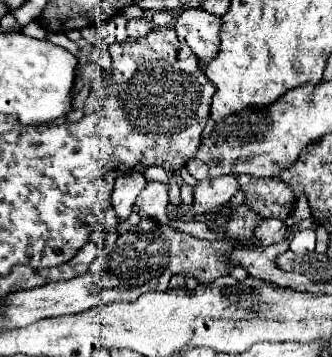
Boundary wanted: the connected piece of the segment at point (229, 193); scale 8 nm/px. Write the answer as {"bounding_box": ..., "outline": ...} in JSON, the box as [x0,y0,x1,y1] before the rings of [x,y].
{"bounding_box":[191,178,239,216],"outline":[[[213,178],[197,182],[193,190],[191,216],[201,216],[213,212],[213,208],[227,204],[239,190],[237,178]]]}

